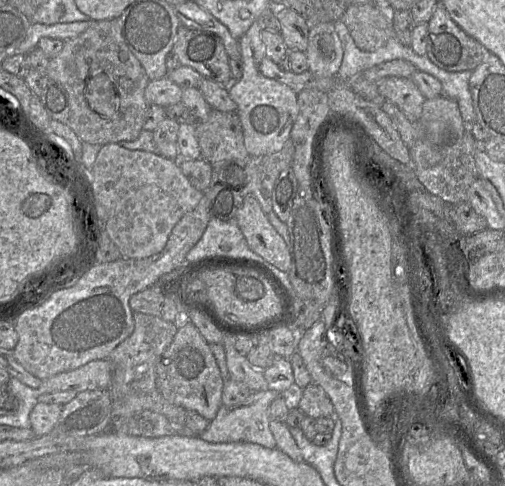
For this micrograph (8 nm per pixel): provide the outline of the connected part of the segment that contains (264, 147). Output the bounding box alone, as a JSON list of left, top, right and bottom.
[224,21,298,157]

